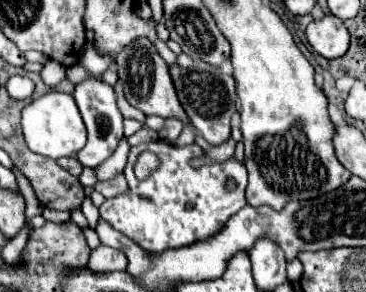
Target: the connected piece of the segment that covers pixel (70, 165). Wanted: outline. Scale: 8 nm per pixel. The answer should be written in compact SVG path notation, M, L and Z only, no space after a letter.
M62 157L62 159L58 161L58 165L64 167L68 173L72 173L74 177L78 177L78 175L82 173L82 165L80 165L74 157Z

